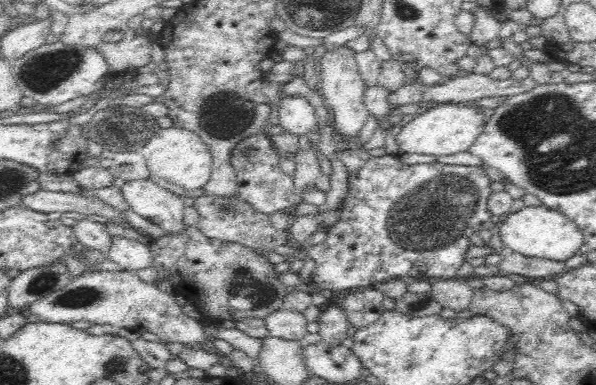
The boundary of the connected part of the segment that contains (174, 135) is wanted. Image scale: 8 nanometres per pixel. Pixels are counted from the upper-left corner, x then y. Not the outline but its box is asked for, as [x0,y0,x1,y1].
[140,127,213,191]

